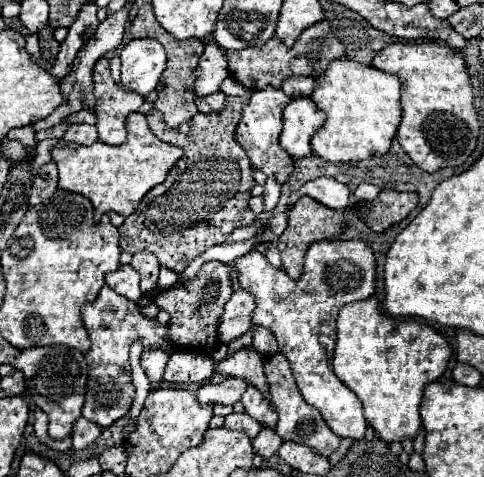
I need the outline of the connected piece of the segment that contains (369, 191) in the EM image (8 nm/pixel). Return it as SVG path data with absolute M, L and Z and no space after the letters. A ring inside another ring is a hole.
M360 184L356 190L354 190L354 198L358 202L368 202L368 200L374 200L378 196L380 188L374 186L374 184Z

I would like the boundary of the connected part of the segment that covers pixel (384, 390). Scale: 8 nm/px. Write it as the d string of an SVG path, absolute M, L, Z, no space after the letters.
M376 298L346 304L338 314L338 340L332 360L334 374L360 398L364 406L366 422L378 432L378 436L386 444L402 442L404 438L410 440L416 438L422 426L420 412L418 412L422 402L422 390L428 382L434 382L444 374L450 356L452 356L450 344L442 334L438 334L428 324L416 320L400 320L400 318L384 316Z

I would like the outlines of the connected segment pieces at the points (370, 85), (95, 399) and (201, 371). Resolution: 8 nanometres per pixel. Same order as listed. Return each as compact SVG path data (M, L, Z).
M340 58L334 60L324 76L316 80L314 92L312 92L312 102L326 112L326 122L324 126L312 136L312 150L316 156L328 160L328 162L354 162L354 160L364 160L372 154L382 156L388 152L390 142L398 130L400 124L400 80L388 72L380 72L374 66L366 64L356 64L350 58Z
M104 286L100 296L94 304L84 304L82 308L84 326L90 336L90 350L84 354L86 364L90 368L88 384L86 384L86 402L82 408L82 416L96 422L98 426L106 428L118 418L122 418L134 400L134 384L130 378L130 362L128 362L128 348L136 338L144 340L144 348L160 346L166 352L172 352L172 344L166 338L166 326L142 316L136 310L136 304L128 298L116 294L112 288Z
M174 352L166 364L162 382L168 384L192 384L204 382L214 374L214 360L196 352Z

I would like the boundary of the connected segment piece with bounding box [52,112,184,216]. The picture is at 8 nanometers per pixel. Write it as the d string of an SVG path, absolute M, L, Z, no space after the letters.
M132 112L128 116L128 140L120 146L106 146L102 142L94 142L90 146L82 146L76 142L58 142L52 148L52 160L58 164L58 186L62 190L80 192L92 200L98 216L108 212L118 212L122 216L130 216L144 194L162 184L172 166L182 158L182 150L160 142L152 130L148 128L146 114Z

